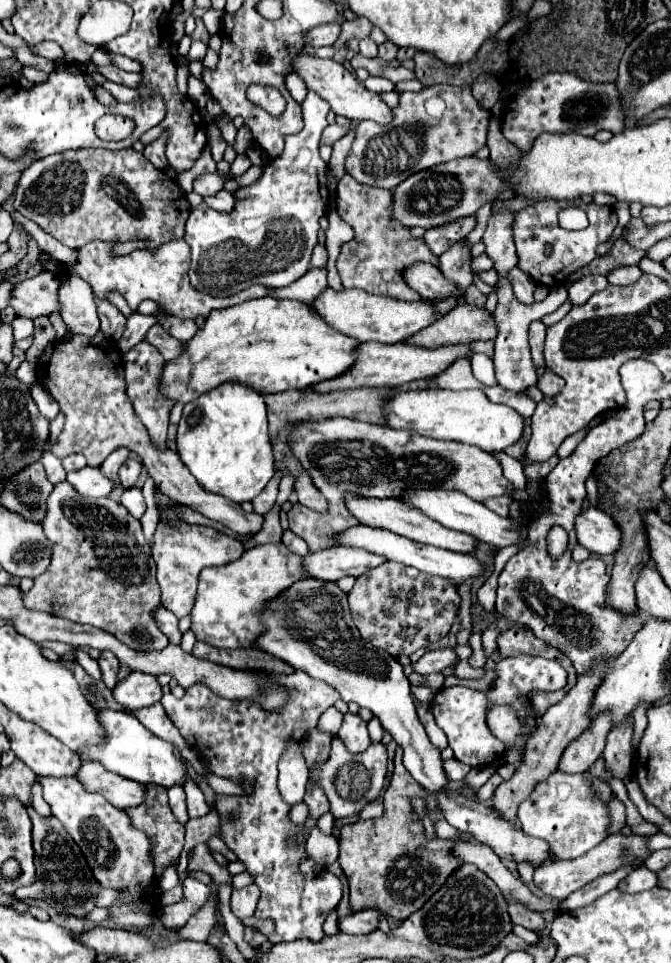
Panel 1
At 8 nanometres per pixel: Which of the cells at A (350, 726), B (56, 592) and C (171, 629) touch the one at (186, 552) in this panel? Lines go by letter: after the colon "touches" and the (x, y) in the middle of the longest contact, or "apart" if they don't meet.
A: apart
B: touches (156, 574)
C: touches (170, 611)

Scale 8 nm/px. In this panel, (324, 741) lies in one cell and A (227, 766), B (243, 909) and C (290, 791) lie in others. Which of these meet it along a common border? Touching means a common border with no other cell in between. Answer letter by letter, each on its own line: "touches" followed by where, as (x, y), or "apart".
A: touches (307, 732)
B: apart
C: touches (303, 755)

